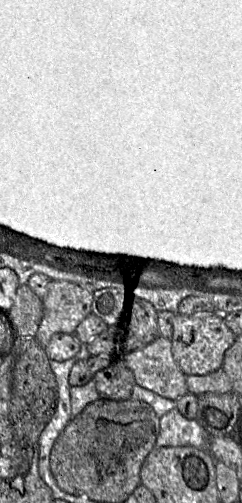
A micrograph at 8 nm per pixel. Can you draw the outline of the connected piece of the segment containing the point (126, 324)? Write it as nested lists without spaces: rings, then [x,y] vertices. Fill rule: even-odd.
[[[131,297],[116,322],[120,354],[141,349],[159,337],[158,311],[142,297]]]

